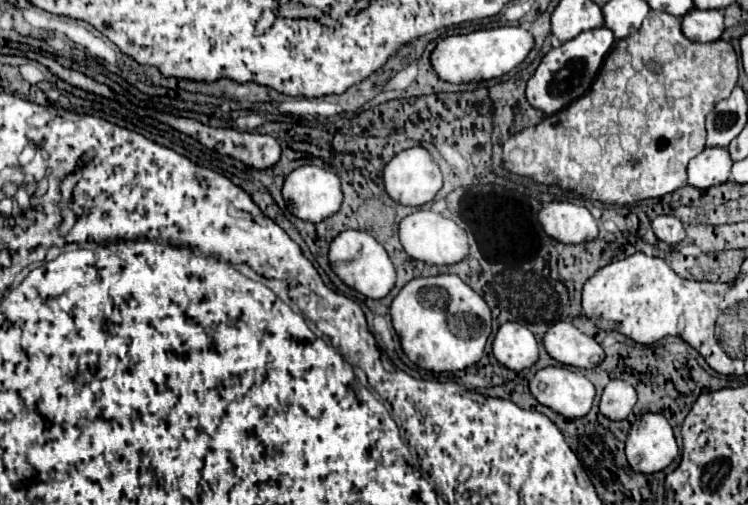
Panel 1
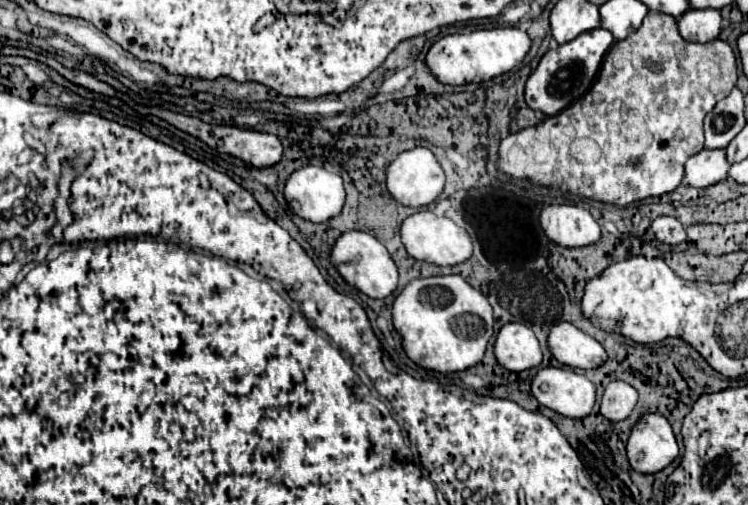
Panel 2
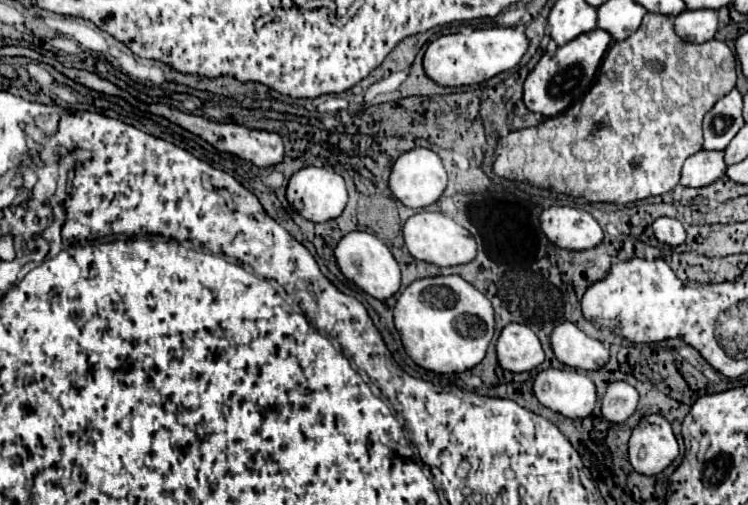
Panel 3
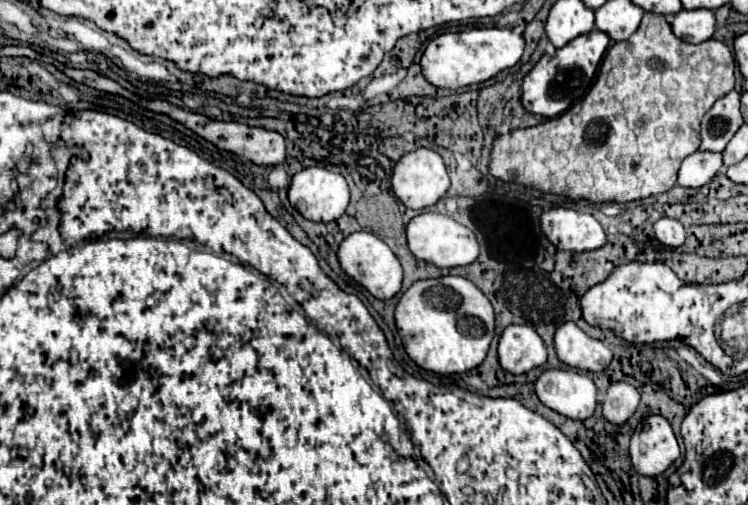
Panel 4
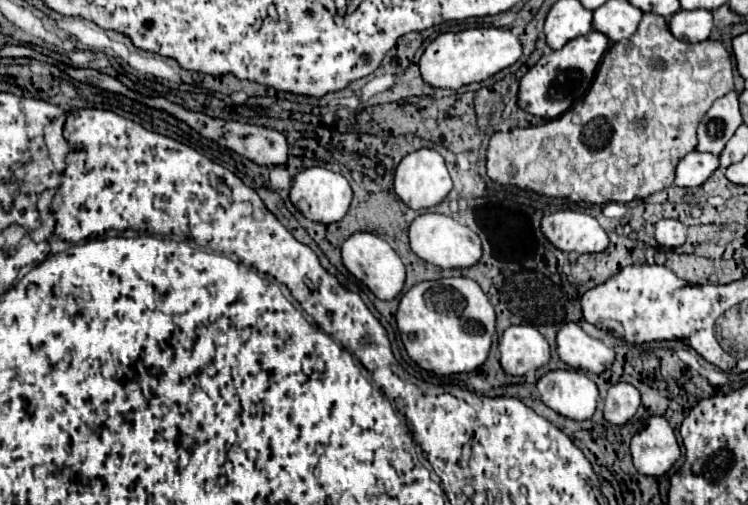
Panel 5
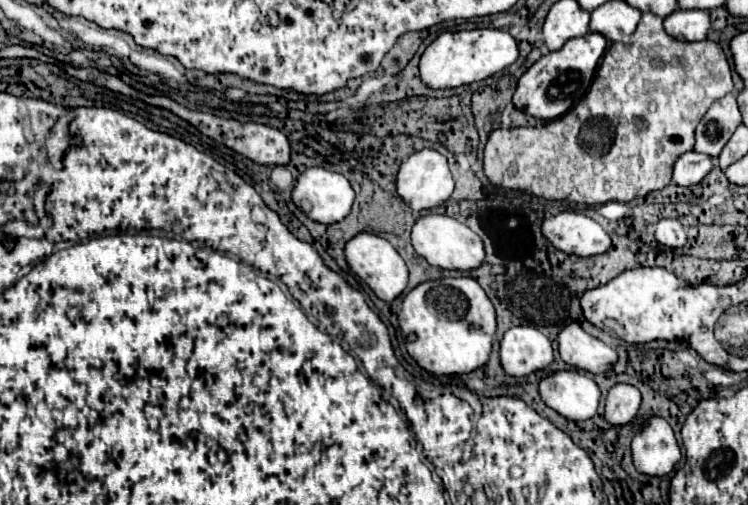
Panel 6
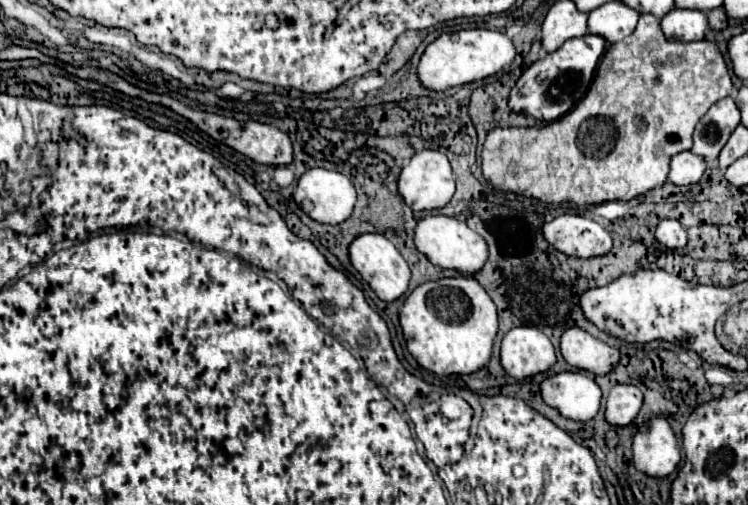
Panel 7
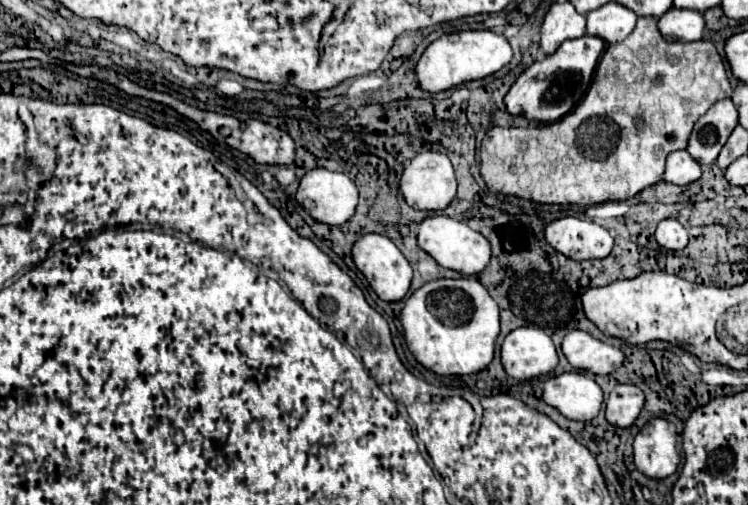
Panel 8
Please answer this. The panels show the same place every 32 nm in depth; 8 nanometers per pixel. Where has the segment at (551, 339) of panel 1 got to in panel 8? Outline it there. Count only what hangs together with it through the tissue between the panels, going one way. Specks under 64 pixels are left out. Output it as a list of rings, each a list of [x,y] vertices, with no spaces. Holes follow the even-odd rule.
[[[570,330],[562,340],[562,352],[574,368],[588,370],[598,376],[614,372],[624,360],[620,348],[608,346],[584,330]]]

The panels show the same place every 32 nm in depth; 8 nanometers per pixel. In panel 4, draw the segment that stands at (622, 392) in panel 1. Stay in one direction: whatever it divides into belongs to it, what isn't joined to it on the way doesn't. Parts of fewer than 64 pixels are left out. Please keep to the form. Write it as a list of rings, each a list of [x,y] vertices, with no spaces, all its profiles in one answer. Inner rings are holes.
[[[614,382],[604,396],[602,414],[612,424],[624,424],[636,412],[638,402],[640,394],[634,386],[628,382]]]

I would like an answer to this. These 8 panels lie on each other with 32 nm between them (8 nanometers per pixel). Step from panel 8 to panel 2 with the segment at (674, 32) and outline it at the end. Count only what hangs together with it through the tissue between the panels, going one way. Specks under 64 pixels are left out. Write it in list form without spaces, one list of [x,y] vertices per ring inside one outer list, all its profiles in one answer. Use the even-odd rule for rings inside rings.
[[[688,10],[678,18],[680,34],[692,42],[710,42],[720,36],[722,14],[720,10]]]

